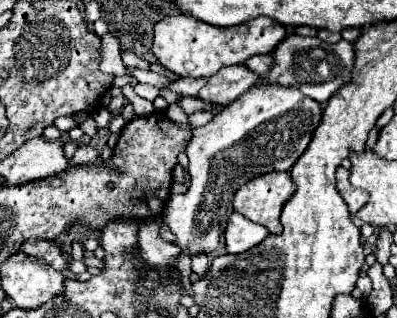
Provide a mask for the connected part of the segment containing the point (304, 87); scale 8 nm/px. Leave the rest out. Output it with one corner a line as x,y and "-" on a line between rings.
288,34
286,40
278,44
274,50
274,68
270,70
268,78
260,80
260,84
282,84
282,86
292,86
302,90
302,94
318,100
318,102
328,102
330,96
348,84
352,80
352,68
354,68
354,44
340,40
336,44
326,44
318,38
306,38
306,36
296,36

